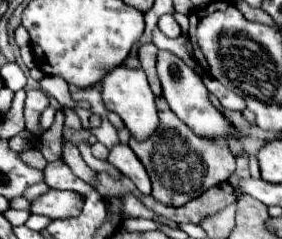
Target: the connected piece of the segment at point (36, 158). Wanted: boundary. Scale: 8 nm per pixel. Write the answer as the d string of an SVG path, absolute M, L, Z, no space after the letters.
M36 147L20 153L20 158L29 166L39 170L43 170L48 163Z

